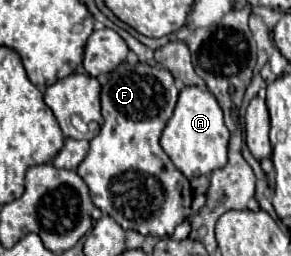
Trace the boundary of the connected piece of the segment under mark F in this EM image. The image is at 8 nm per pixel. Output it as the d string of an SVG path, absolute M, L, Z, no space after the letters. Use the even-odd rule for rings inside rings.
M121 63L113 71L99 77L101 83L101 113L103 127L95 139L91 139L91 147L87 157L79 163L77 173L87 183L91 191L93 203L107 215L111 215L123 229L139 231L141 235L153 237L171 237L177 223L189 219L191 215L191 187L189 181L175 169L171 159L159 145L161 131L169 117L173 115L173 107L177 103L177 87L175 79L167 69L157 69L147 63Z

